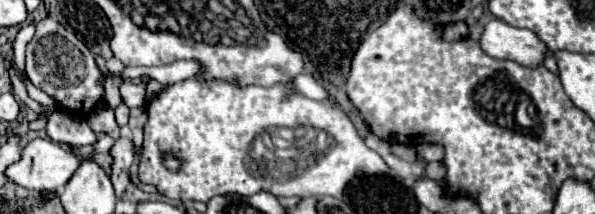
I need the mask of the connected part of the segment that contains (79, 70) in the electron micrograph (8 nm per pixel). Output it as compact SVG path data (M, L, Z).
M48 16L36 24L36 34L26 46L26 76L36 88L56 98L56 102L68 112L84 112L84 116L88 116L88 112L94 110L104 98L104 88L96 86L102 72L96 66L92 52L60 22Z

